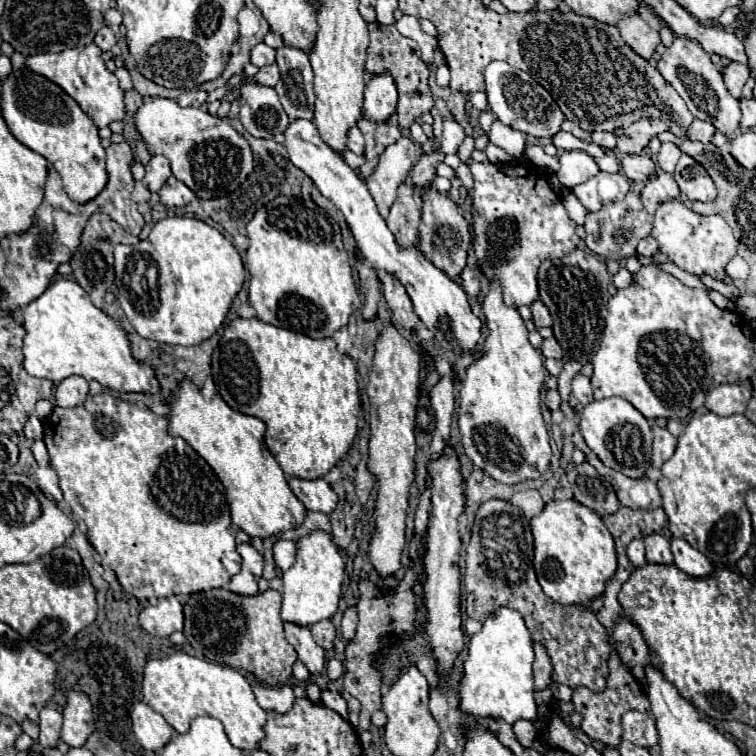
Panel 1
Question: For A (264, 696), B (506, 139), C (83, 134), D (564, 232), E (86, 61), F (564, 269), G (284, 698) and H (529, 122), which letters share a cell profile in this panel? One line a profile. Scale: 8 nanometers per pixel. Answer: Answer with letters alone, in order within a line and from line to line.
A G
B
C
D
E
F
H

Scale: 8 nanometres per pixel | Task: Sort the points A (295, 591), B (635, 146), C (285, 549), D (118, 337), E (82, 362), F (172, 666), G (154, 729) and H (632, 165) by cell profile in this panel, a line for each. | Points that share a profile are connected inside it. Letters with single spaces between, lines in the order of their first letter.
A
B
C
D E
F
G
H

